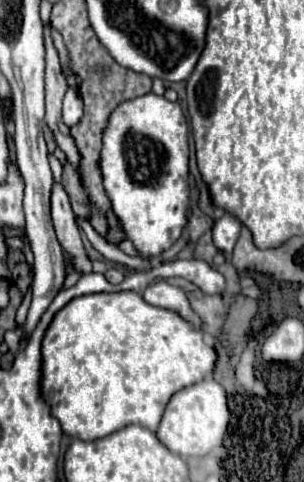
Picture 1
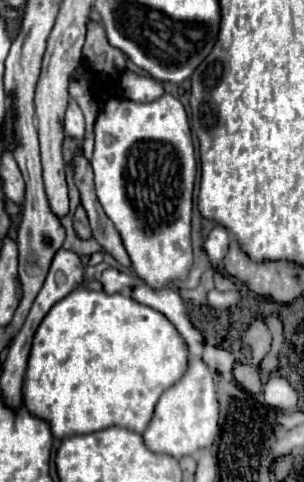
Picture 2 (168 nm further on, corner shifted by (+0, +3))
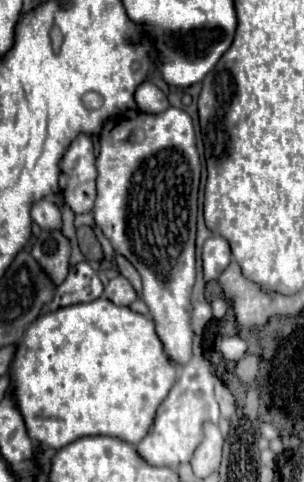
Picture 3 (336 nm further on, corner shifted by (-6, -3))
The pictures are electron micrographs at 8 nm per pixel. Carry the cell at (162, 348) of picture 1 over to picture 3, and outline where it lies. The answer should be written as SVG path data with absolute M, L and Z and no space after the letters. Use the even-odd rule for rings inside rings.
M108 298L72 304L36 318L24 332L10 368L14 398L30 438L56 450L82 436L96 434L114 436L136 446L148 434L154 414L168 396L178 372L180 366L164 356L164 344L160 344L160 338L156 336L152 318L130 310L128 306L116 306Z

